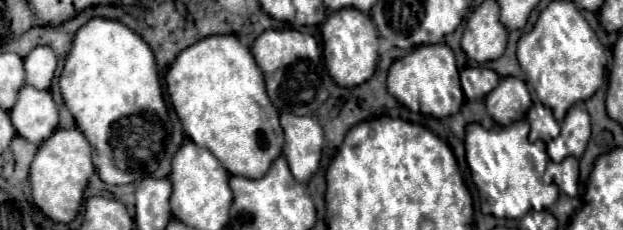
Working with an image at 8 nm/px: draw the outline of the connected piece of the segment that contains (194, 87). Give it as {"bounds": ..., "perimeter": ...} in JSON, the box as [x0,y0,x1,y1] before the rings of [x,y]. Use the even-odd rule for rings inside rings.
{"bounds":[165,36,283,178],"perimeter":[[[207,36],[185,48],[171,64],[165,82],[183,132],[197,146],[213,152],[229,174],[261,178],[281,154],[283,132],[279,112],[265,92],[261,70],[249,46],[237,36]]]}

